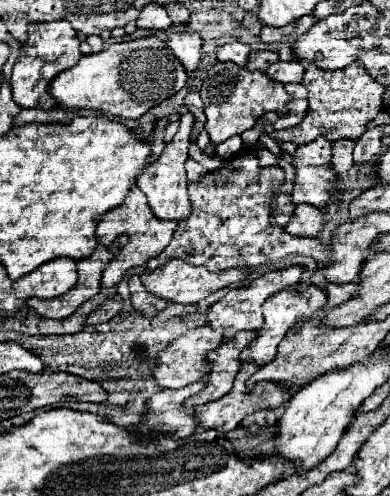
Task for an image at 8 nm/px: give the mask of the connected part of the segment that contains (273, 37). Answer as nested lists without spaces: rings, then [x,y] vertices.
[[[285,25],[283,29],[271,29],[271,27],[263,27],[261,29],[261,41],[263,43],[279,43],[279,41],[287,41],[289,35],[295,31],[297,25]]]

